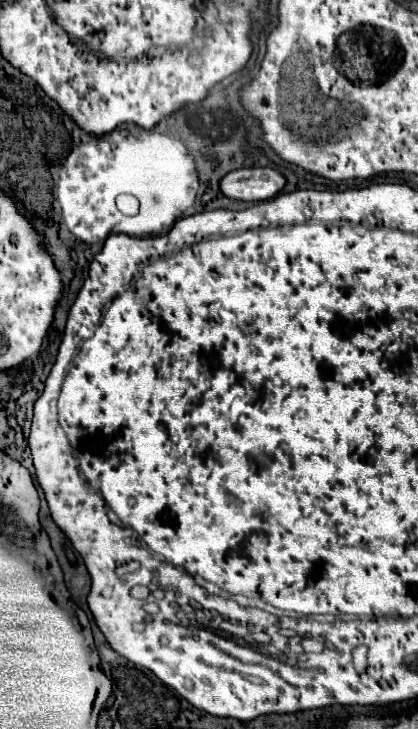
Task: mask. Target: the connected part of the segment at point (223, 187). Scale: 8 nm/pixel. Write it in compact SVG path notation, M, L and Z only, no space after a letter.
M240 168L220 180L220 192L232 200L258 202L278 194L284 182L284 176L272 168Z

